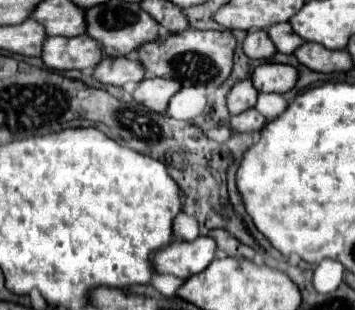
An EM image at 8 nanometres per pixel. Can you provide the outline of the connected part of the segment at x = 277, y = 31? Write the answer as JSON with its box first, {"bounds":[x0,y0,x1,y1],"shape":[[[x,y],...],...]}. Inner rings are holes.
{"bounds":[268,22,304,54],"shape":[[[288,22],[274,24],[272,28],[268,28],[268,34],[276,44],[278,52],[284,52],[284,54],[294,54],[294,50],[298,50],[304,44],[304,40],[300,40],[300,36],[292,30]]]}

